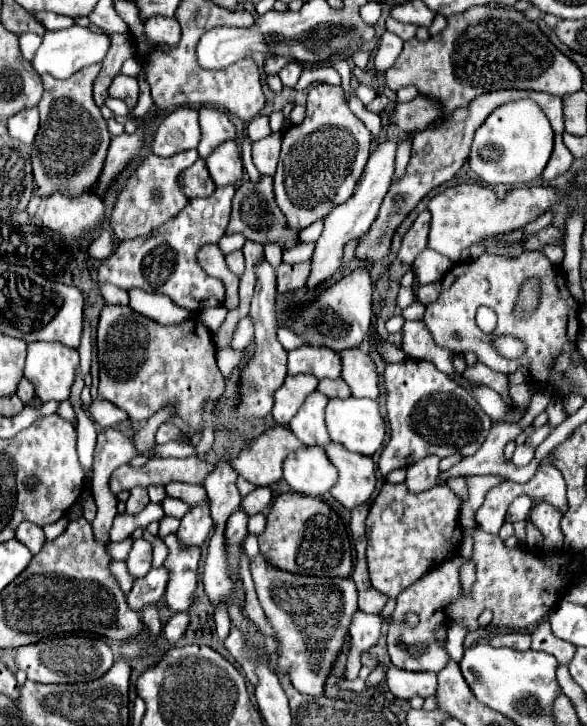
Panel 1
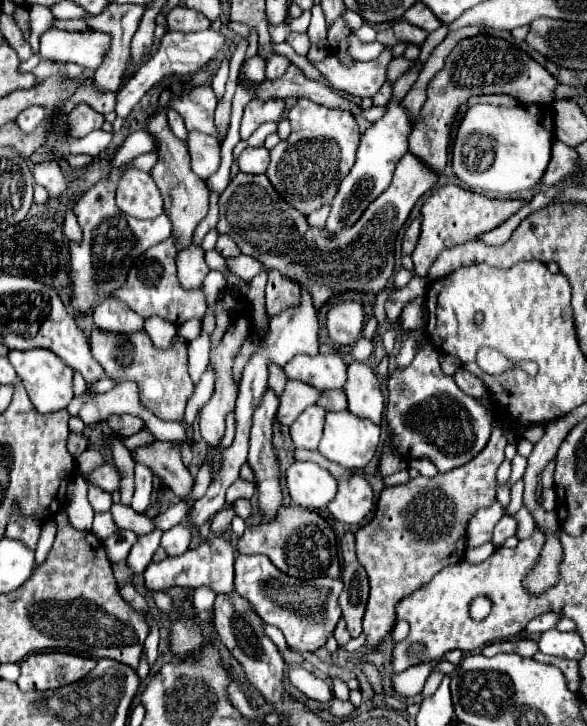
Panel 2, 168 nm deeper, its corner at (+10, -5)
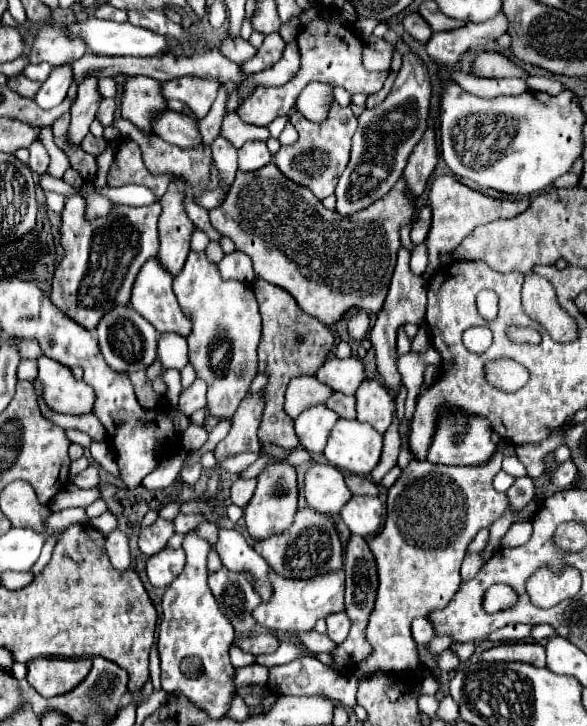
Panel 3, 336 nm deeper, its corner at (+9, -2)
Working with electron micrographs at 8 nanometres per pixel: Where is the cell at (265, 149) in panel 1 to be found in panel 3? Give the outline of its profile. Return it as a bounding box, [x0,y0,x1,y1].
[238,141,272,173]

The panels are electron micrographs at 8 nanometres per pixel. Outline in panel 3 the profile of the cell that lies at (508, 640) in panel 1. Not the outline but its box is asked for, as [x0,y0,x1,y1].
[482,643,546,667]

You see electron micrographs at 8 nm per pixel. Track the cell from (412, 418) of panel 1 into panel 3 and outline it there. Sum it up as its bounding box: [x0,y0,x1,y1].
[428,419,496,465]

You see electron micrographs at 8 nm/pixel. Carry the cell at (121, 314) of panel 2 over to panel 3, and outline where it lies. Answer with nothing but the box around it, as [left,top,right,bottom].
[96,307,160,373]

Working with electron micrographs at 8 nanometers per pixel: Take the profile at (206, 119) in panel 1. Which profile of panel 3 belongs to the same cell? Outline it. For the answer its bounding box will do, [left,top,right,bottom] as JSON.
[162,75,220,119]

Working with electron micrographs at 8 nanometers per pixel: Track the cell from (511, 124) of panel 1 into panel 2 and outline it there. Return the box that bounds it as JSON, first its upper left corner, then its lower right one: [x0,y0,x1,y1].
[453,104,553,194]

